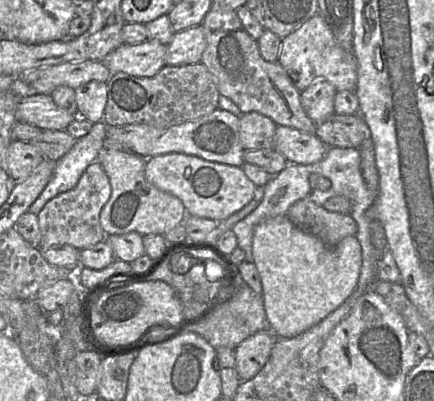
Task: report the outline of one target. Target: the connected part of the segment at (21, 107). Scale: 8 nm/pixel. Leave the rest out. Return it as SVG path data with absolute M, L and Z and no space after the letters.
M36 94L22 97L16 106L17 121L40 129L66 130L76 117L79 116L60 108L50 95Z

